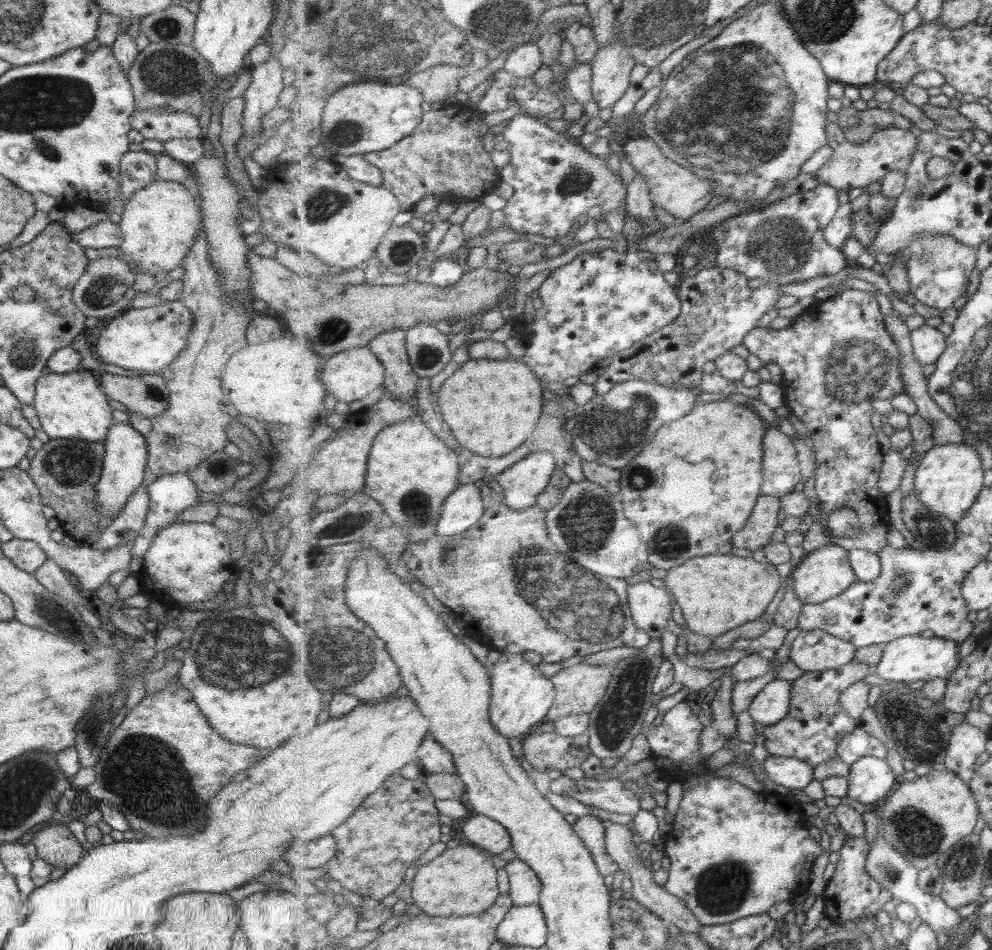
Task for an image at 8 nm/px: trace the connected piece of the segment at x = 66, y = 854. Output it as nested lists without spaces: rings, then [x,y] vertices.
[[[49,825],[32,835],[30,843],[35,847],[36,855],[49,863],[52,868],[71,868],[79,862],[83,849],[75,840],[67,826]]]

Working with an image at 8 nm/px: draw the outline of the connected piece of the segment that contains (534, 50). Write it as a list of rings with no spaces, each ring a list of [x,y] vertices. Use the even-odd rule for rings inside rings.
[[[530,41],[519,45],[508,55],[504,62],[504,69],[523,79],[533,77],[543,64],[543,55],[538,43]]]

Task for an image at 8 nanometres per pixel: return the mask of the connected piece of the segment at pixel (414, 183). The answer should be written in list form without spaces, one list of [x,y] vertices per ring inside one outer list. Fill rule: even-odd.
[[[462,98],[446,103],[444,108],[424,112],[422,123],[413,131],[413,134],[395,144],[394,147],[379,152],[370,152],[364,157],[373,166],[382,170],[383,186],[398,196],[402,203],[402,211],[412,211],[417,202],[425,196],[438,196],[441,199],[449,197],[454,204],[463,200],[481,200],[484,195],[493,193],[500,177],[500,169],[493,164],[491,156],[485,150],[483,137],[490,129],[481,122],[484,112],[479,107],[469,106]]]

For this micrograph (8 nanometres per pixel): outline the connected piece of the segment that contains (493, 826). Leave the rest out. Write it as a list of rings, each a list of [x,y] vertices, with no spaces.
[[[475,814],[462,827],[462,836],[481,850],[491,854],[501,854],[512,847],[512,836],[499,821],[490,816]]]

